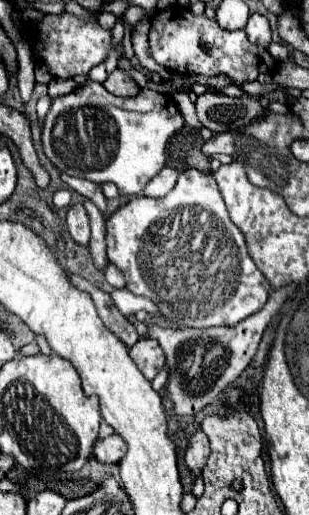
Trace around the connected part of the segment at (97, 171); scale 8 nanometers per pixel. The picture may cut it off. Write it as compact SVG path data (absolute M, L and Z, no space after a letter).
M85 83L83 87L77 87L73 93L63 95L63 97L57 97L57 99L53 101L53 105L51 105L51 109L49 109L47 117L45 117L45 123L43 123L43 149L45 149L47 159L49 159L59 171L63 171L63 173L67 173L67 175L71 175L71 177L89 179L89 181L93 181L93 183L97 183L97 185L111 181L111 183L117 185L117 189L119 189L123 195L141 195L143 189L145 189L145 185L147 185L153 177L157 177L159 171L165 167L165 145L167 145L167 139L169 139L175 131L179 131L183 125L185 125L185 119L183 119L183 115L179 113L179 109L177 109L173 97L167 95L167 93L159 93L159 91L153 91L153 89L141 89L135 97L129 99L129 97L115 97L115 95L111 95L107 89L103 89L101 83Z

